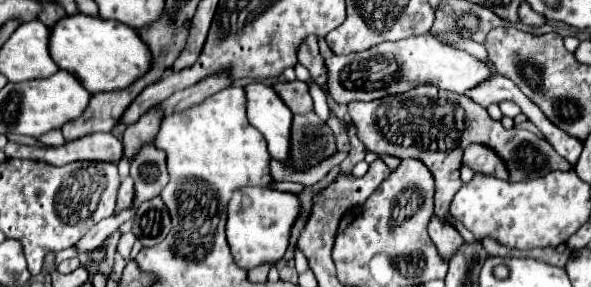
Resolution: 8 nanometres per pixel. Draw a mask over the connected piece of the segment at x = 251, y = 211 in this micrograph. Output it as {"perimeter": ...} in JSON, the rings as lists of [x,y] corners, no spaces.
{"perimeter":[[[260,186],[238,190],[228,204],[226,224],[226,238],[232,248],[234,262],[242,266],[242,270],[252,270],[262,264],[276,266],[276,262],[284,258],[290,246],[290,232],[300,216],[300,210],[302,204],[292,192],[280,192],[274,188]]]}

